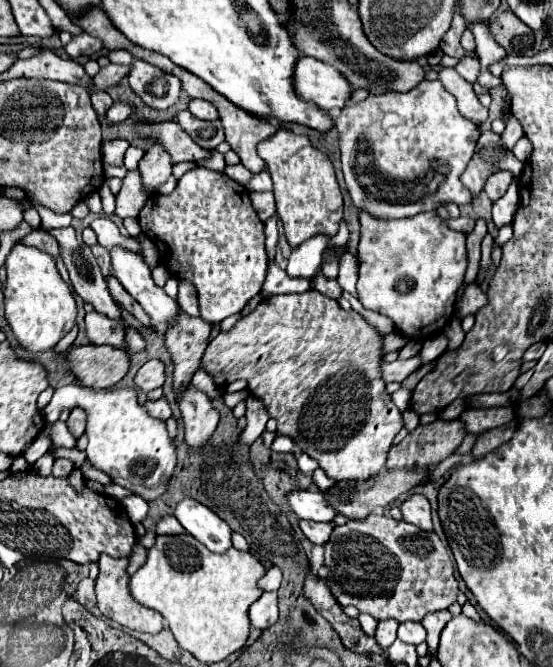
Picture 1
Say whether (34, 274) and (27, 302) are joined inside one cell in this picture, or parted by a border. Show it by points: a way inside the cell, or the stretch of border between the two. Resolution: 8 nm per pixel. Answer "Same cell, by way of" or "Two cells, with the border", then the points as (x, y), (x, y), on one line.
Same cell, by way of (32, 288)

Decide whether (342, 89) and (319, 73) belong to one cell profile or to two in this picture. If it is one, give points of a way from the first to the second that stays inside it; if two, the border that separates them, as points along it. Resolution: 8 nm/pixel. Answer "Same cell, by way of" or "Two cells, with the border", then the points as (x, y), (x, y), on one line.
Same cell, by way of (331, 83)

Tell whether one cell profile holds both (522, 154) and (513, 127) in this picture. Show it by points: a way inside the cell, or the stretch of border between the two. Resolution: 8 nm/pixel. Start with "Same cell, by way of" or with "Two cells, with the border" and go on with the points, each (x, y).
Two cells, with the border (512, 151), (514, 149), (514, 146), (516, 145), (516, 142), (518, 142), (518, 140), (520, 140), (520, 138), (523, 138), (525, 135)

